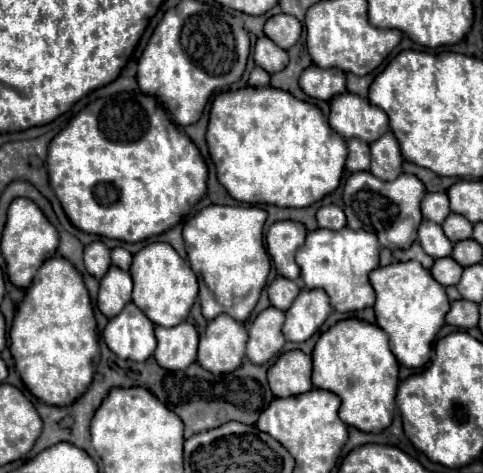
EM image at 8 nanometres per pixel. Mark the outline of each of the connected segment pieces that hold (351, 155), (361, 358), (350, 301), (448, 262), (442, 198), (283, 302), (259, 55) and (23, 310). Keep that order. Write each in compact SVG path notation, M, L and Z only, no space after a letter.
M348 140L348 172L362 172L370 168L370 148L362 140Z
M356 318L342 320L318 338L312 360L314 386L340 396L340 418L346 426L378 434L392 424L398 388L398 360L390 352L388 336L382 328L364 324Z
M348 226L338 232L318 228L314 232L308 232L304 246L296 254L296 264L300 266L304 288L322 288L330 298L330 306L346 314L374 306L376 296L368 282L368 274L378 268L378 252L380 244L372 232L350 230Z
M450 256L448 258L440 258L440 260L434 260L434 266L430 270L430 274L434 276L436 282L440 282L442 286L454 286L458 284L460 276L462 276L462 266L456 264L456 260L452 260Z
M430 192L422 200L422 216L424 220L442 224L450 214L450 204L446 192Z
M278 276L270 286L268 286L268 298L270 304L274 308L280 308L282 312L286 312L292 306L292 300L298 296L300 286L288 278Z
M262 36L262 38L258 38L256 48L254 48L254 62L260 68L264 68L268 74L276 74L286 68L288 54L286 54L286 50L278 48L270 38Z
M62 256L46 260L20 302L12 328L10 352L24 386L50 406L70 406L92 382L100 352L90 294L80 272Z

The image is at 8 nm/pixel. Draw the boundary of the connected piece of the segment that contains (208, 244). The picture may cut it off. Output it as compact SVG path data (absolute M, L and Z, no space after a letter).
M208 206L184 224L184 246L192 270L212 294L200 302L206 320L228 314L246 322L252 314L270 272L270 256L264 250L262 228L266 212L258 206Z

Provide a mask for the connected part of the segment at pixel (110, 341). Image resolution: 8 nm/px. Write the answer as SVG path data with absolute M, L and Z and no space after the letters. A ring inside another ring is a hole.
M128 302L124 310L108 322L102 336L108 348L124 360L144 362L156 350L154 324L134 302Z

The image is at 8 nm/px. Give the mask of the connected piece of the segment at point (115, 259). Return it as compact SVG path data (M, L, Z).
M118 246L118 248L112 250L112 264L118 266L120 270L128 272L130 270L130 264L132 264L132 254L128 250L124 250L122 246Z

